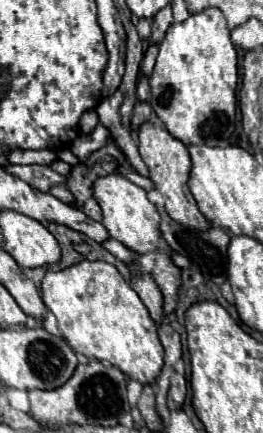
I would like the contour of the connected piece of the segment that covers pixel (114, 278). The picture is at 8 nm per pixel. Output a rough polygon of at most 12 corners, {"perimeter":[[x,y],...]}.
{"perimeter":[[113,264],[41,282],[57,332],[141,384],[163,366],[157,326]]}

